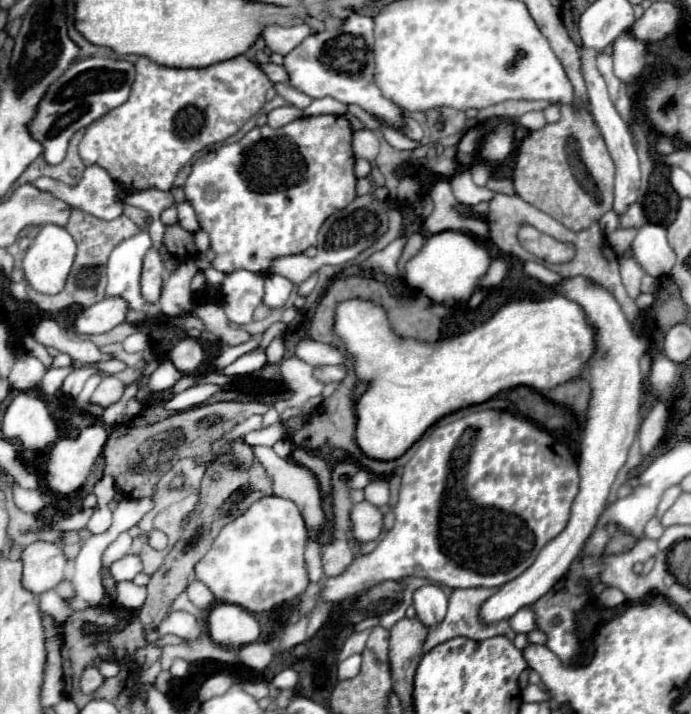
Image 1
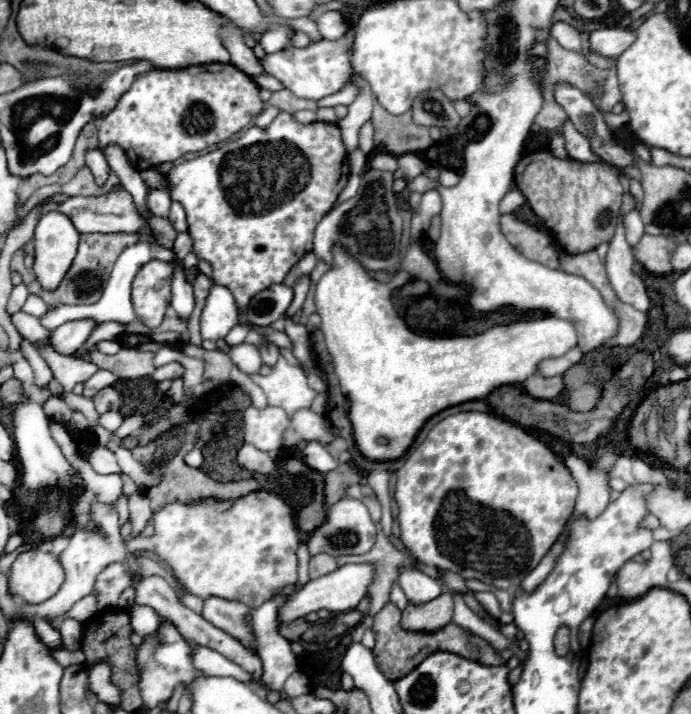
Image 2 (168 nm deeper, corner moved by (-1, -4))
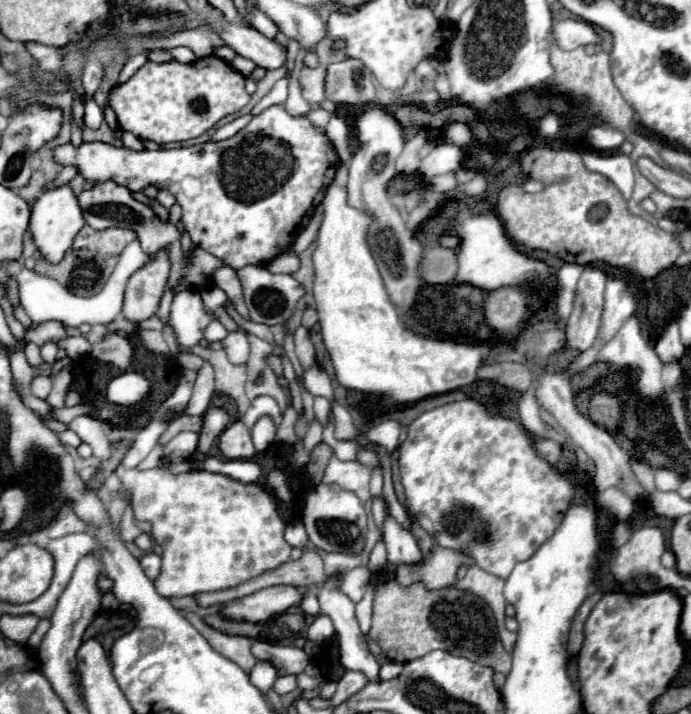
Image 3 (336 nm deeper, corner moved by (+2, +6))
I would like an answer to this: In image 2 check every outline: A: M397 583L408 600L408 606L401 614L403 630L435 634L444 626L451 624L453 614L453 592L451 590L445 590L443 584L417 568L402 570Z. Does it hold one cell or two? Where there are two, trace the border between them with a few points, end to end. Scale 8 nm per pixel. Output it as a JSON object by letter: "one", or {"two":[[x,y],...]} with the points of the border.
{"A":{"two":[[444,589],[437,597],[423,604],[415,605],[408,603]]}}

